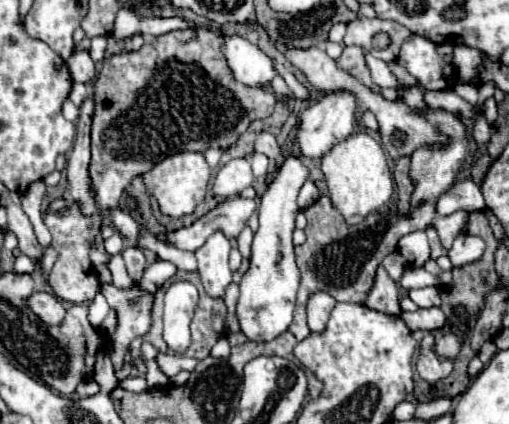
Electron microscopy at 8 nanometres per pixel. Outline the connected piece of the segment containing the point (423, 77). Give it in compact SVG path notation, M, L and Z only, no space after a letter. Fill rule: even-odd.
M410 35L402 43L396 63L404 67L412 77L416 77L424 89L430 91L450 87L454 77L452 65L436 53L436 45L430 39L418 35Z

